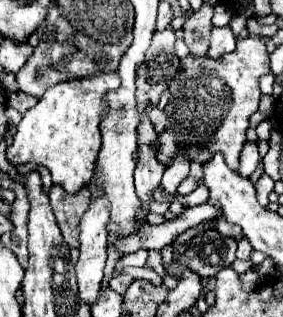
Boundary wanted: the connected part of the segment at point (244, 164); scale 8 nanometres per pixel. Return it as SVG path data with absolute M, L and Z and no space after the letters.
M245 142L243 150L241 150L241 160L239 160L239 174L243 178L249 178L253 174L253 170L257 168L261 156L257 152L257 142Z

